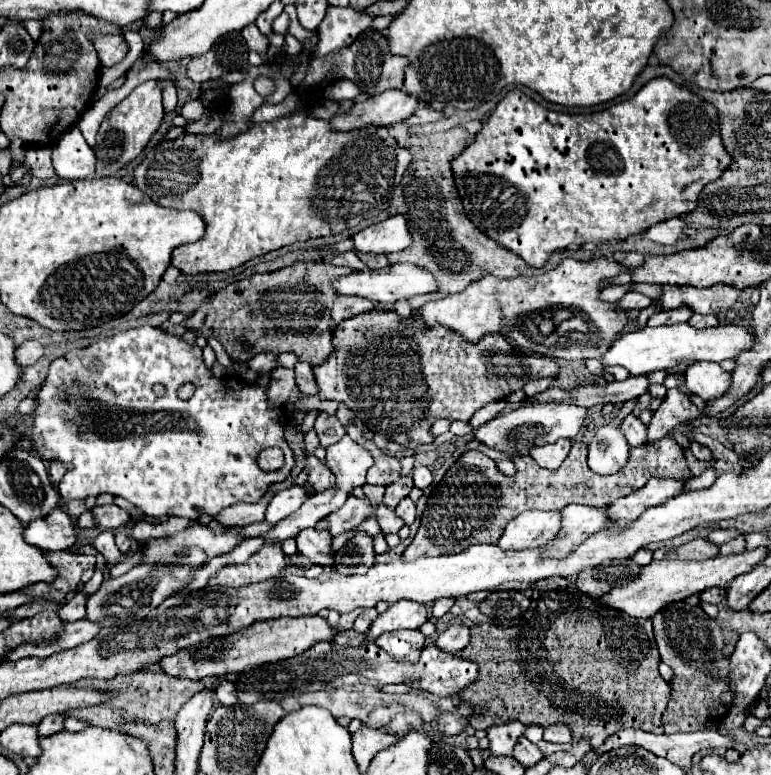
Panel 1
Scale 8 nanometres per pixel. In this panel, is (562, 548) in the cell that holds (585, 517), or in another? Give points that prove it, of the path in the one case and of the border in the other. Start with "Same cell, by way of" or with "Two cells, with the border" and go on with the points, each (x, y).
Same cell, by way of (573, 531)

